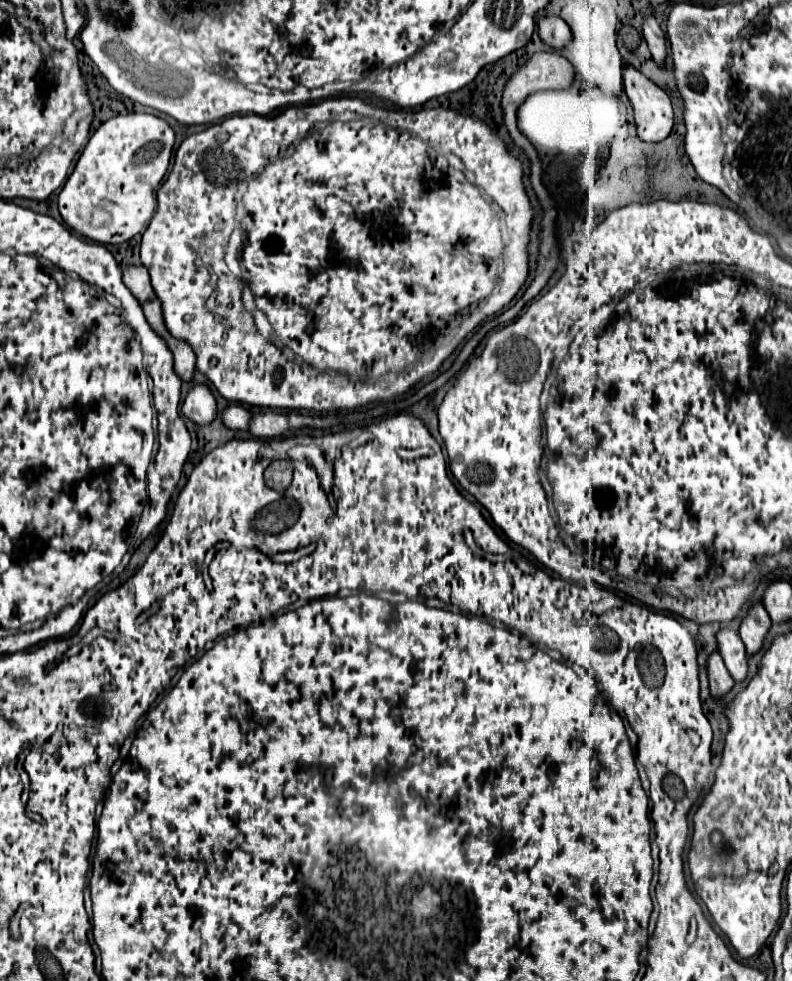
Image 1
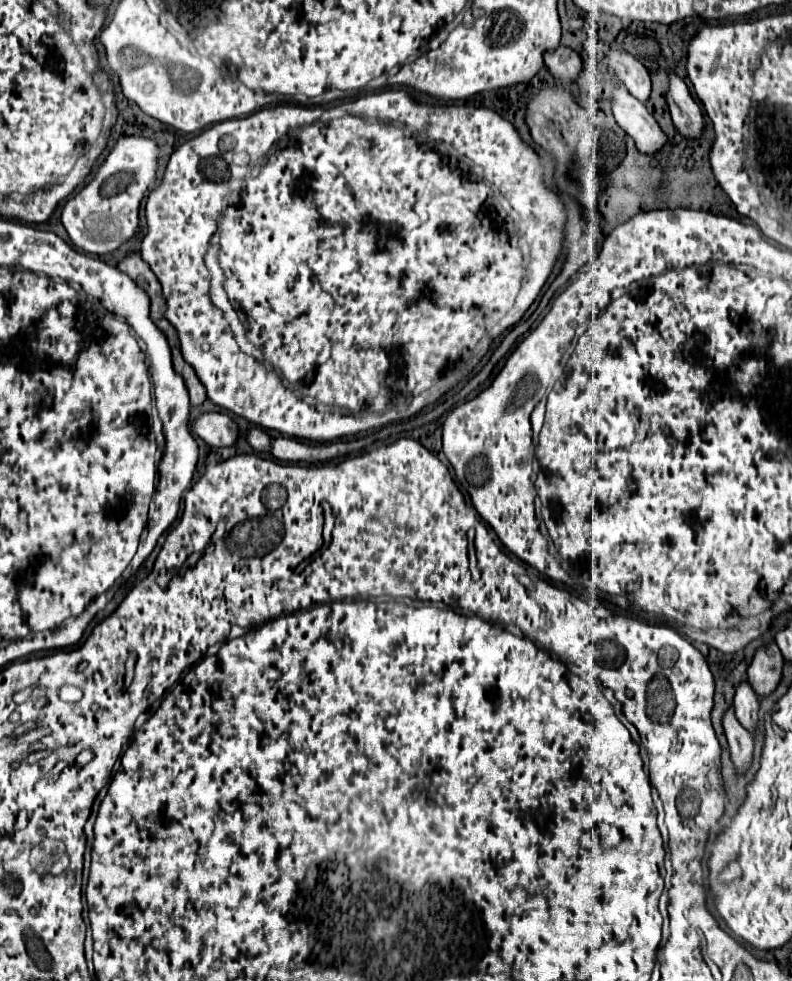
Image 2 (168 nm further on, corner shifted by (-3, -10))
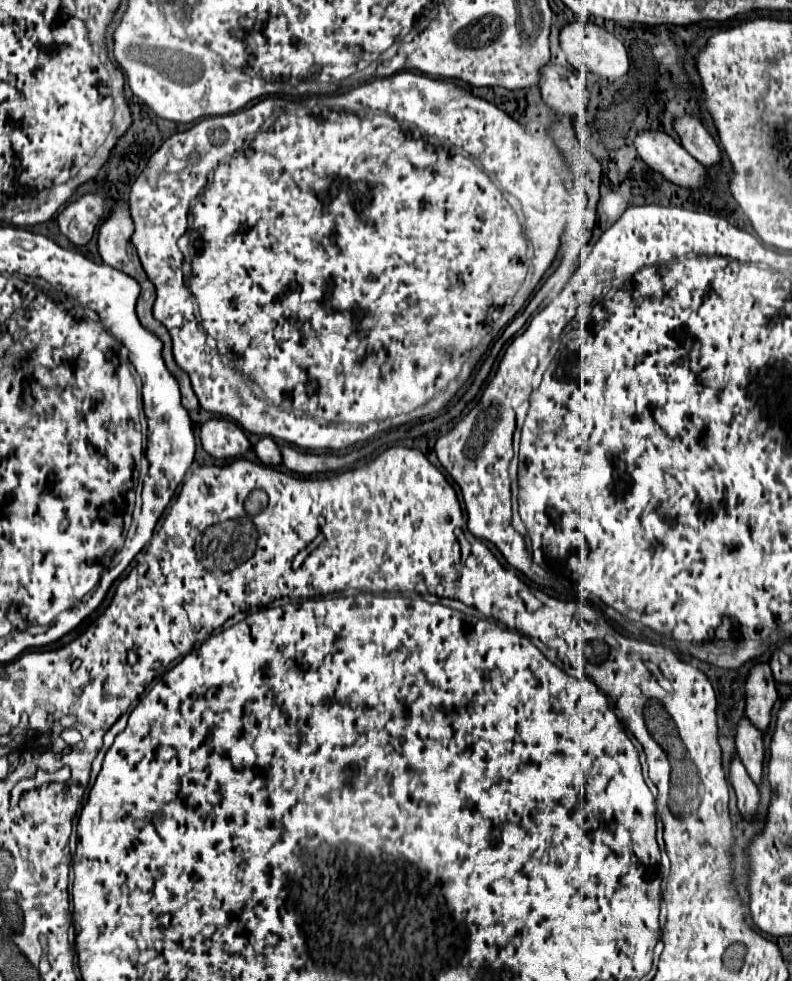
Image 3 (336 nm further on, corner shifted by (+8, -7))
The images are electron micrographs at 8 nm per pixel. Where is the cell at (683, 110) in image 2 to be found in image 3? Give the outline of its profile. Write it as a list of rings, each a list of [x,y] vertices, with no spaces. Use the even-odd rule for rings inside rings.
[[[684,117],[674,123],[676,133],[680,135],[682,147],[698,159],[706,167],[714,167],[722,163],[722,151],[712,139],[712,135],[702,127],[702,123],[694,117]]]

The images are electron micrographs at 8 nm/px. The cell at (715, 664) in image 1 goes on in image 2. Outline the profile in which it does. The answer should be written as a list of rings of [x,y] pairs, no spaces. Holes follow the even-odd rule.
[[[729,706],[723,714],[723,728],[725,728],[725,736],[729,740],[729,748],[731,748],[731,760],[735,764],[735,768],[739,772],[743,772],[753,756],[753,738],[751,734],[747,734],[747,730],[737,722],[733,708]]]

